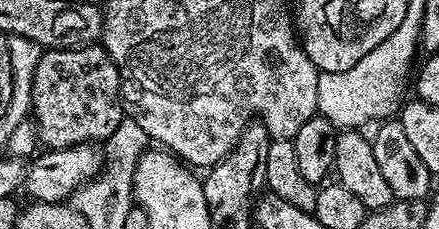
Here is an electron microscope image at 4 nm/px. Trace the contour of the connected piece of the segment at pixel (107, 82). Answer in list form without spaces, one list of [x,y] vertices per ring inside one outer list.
[[[93,44],[73,50],[45,49],[36,69],[31,117],[36,123],[41,143],[49,150],[92,144],[97,141],[95,138],[108,139],[126,117],[126,111],[122,105],[120,70],[112,63],[112,57],[106,53],[103,45]]]

